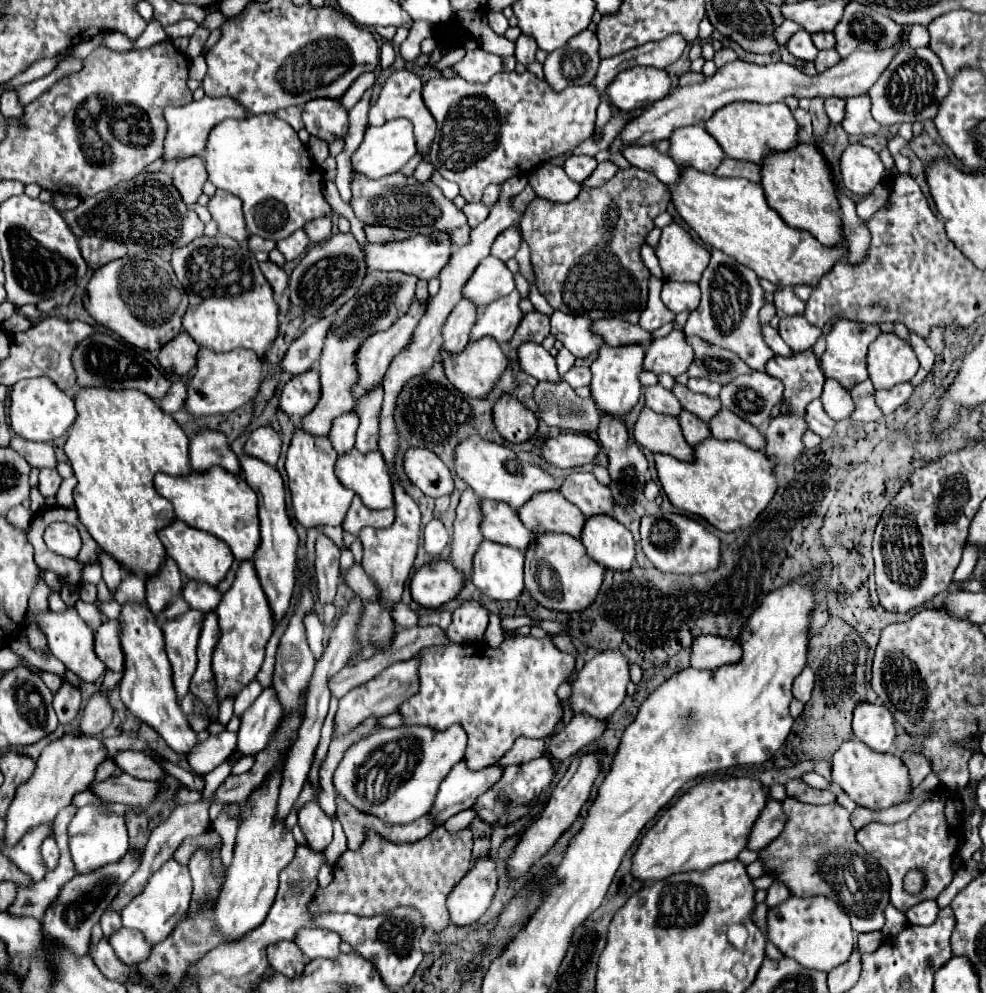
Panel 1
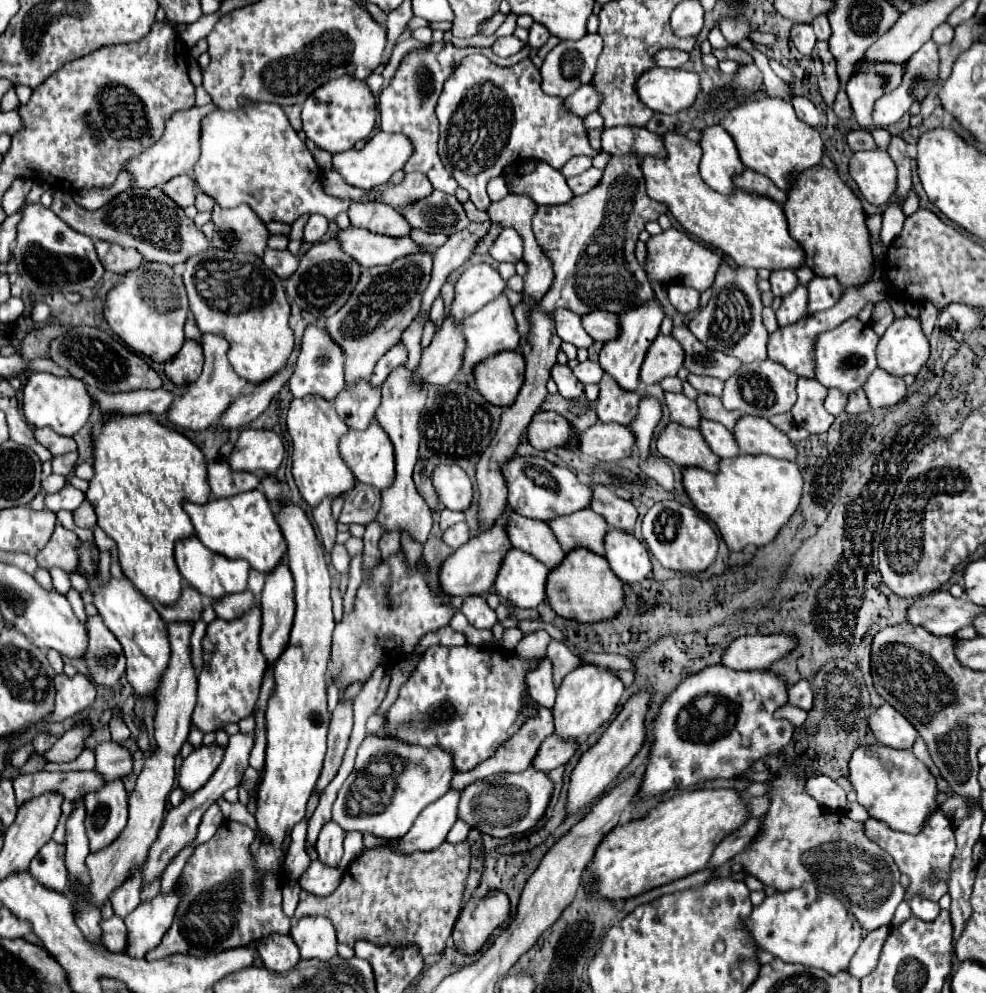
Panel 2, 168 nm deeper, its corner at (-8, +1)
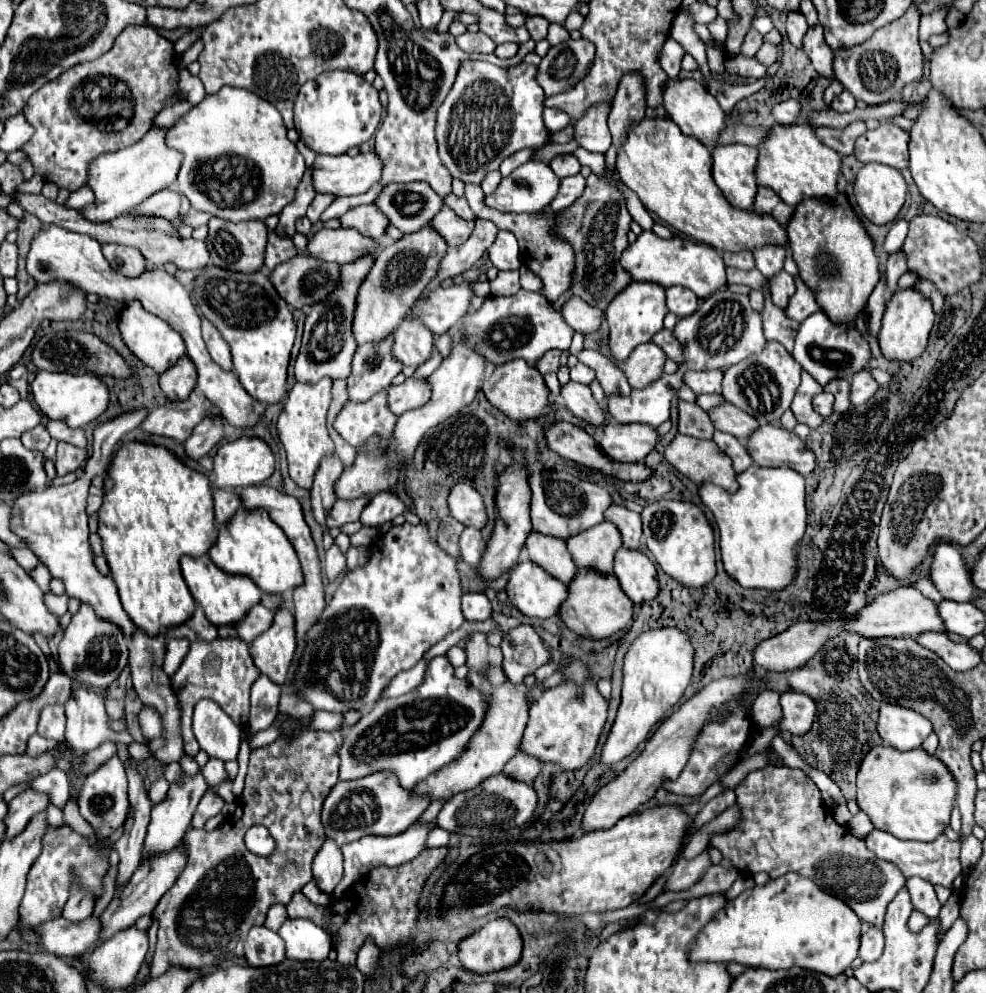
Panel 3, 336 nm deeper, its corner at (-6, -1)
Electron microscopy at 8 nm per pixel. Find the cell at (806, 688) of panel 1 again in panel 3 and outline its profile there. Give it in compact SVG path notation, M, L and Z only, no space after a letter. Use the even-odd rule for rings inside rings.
M801 691L781 693L781 707L783 707L783 719L779 723L781 729L793 735L803 735L811 729L815 717L815 701L809 695Z

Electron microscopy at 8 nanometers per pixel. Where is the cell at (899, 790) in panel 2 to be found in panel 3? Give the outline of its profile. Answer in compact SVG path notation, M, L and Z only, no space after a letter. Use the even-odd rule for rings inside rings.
M873 747L857 771L857 805L869 815L871 823L897 835L899 839L933 841L949 823L951 807L955 803L955 781L945 765L927 755L923 749L897 751L893 747Z

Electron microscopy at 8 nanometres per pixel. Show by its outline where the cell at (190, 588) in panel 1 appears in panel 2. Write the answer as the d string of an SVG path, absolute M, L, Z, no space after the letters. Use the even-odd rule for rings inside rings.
M243 591L243 593L235 593L235 595L227 595L223 599L217 599L213 603L213 609L215 609L219 619L231 621L231 619L247 613L253 605L255 605L253 593L251 591Z

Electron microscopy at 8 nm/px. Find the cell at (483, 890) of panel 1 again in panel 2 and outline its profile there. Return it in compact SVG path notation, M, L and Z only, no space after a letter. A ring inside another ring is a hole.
M487 891L483 897L471 897L453 929L457 951L463 955L479 953L493 931L505 925L509 919L511 905L505 893Z

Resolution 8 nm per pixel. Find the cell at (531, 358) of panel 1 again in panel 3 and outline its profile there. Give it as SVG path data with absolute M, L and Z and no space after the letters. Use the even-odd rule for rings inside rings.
M569 381L561 387L561 397L563 397L567 409L573 411L577 417L581 417L593 425L603 423L603 411L597 405L597 401L593 399L589 387Z

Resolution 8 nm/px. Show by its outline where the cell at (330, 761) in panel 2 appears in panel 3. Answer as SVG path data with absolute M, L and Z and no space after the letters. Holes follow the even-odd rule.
M289 731L281 735L267 747L259 747L251 751L249 773L245 781L245 789L237 799L237 809L231 817L223 821L223 825L211 833L203 829L189 829L185 833L185 843L189 851L189 861L175 881L175 885L159 899L155 907L155 915L159 919L157 947L155 955L149 963L149 975L157 977L171 965L205 969L229 957L243 957L243 941L253 925L263 925L267 911L273 903L289 903L295 891L301 891L305 883L313 879L311 861L317 849L325 841L325 831L321 825L323 801L331 793L333 785L339 781L339 749L343 745L343 733L335 731ZM291 769L301 769L301 777L289 777ZM251 825L265 825L271 837L277 841L277 851L269 857L253 855L245 847L245 831Z

